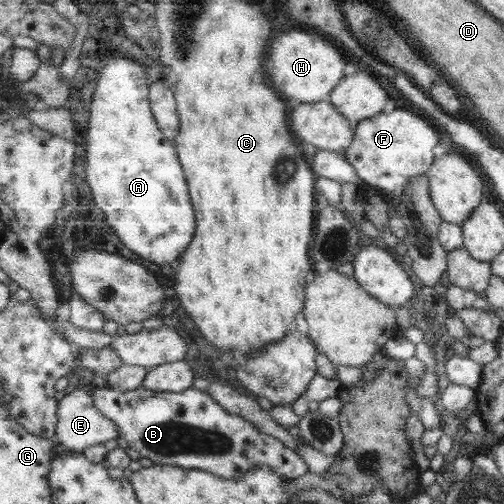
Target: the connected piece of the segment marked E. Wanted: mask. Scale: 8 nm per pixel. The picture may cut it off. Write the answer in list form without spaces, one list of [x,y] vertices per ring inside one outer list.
[[[92,384],[87,385],[87,387],[77,387],[60,400],[57,410],[60,422],[55,439],[67,450],[83,452],[86,448],[103,444],[107,440],[113,440],[120,436],[120,429],[116,426],[116,422],[111,417],[103,415],[95,407],[95,397],[93,397],[95,388],[96,386]]]

